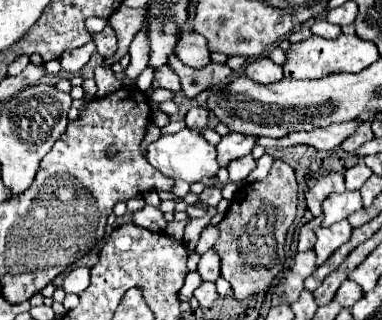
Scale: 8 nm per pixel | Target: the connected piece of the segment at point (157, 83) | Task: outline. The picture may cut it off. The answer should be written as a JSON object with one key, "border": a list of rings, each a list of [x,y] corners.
{"border":[[[160,66],[160,68],[156,68],[156,72],[154,72],[154,80],[152,80],[152,86],[144,92],[146,98],[150,98],[150,94],[152,94],[156,88],[166,88],[166,90],[170,90],[170,92],[180,92],[178,76],[176,76],[168,66]]]}

